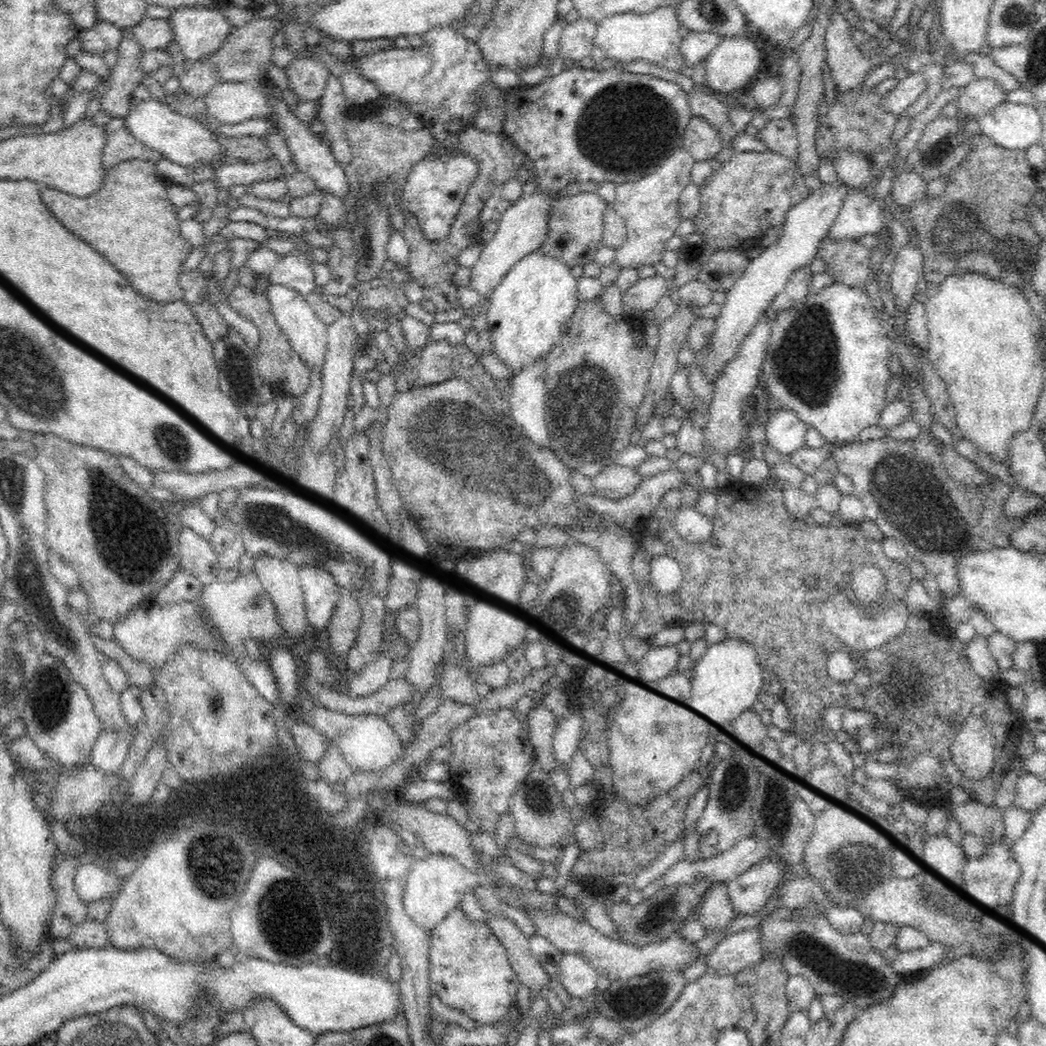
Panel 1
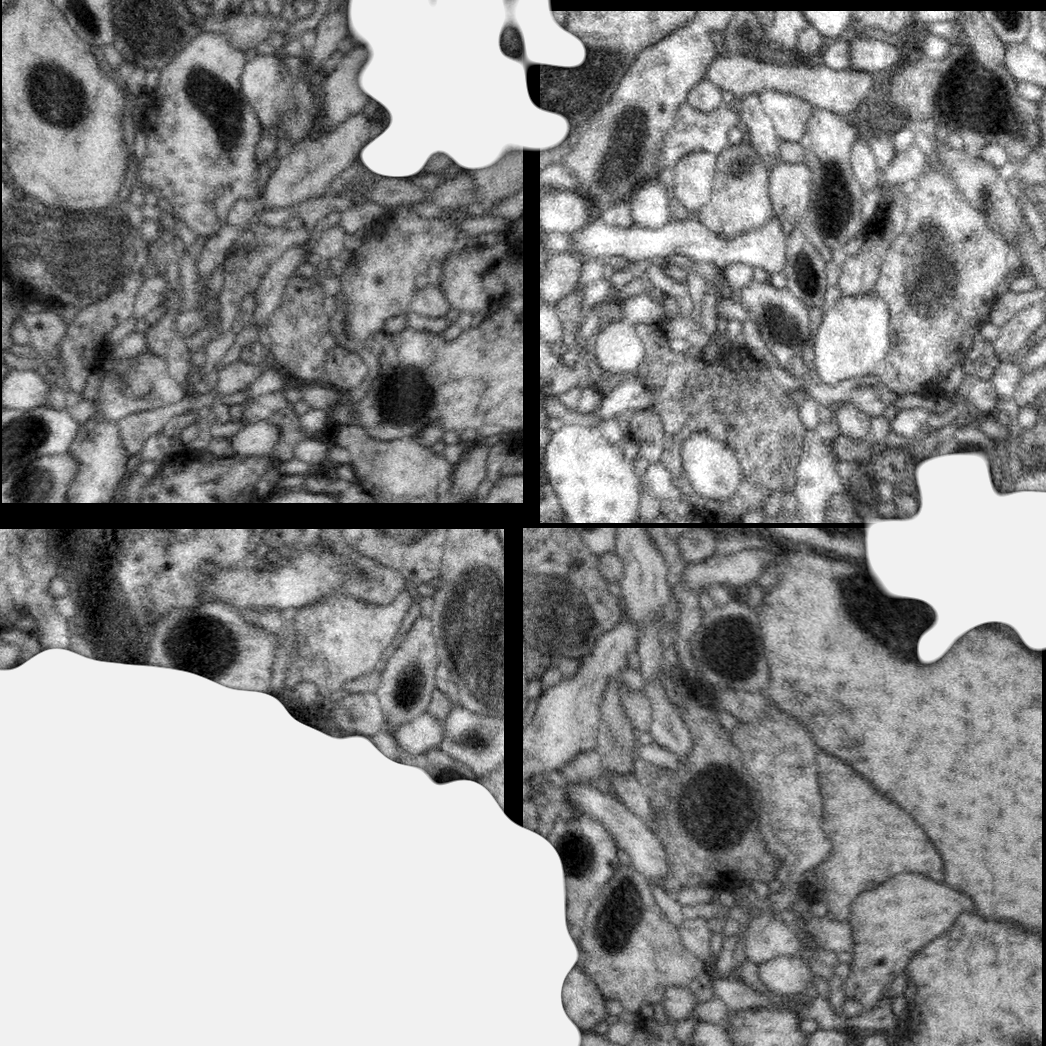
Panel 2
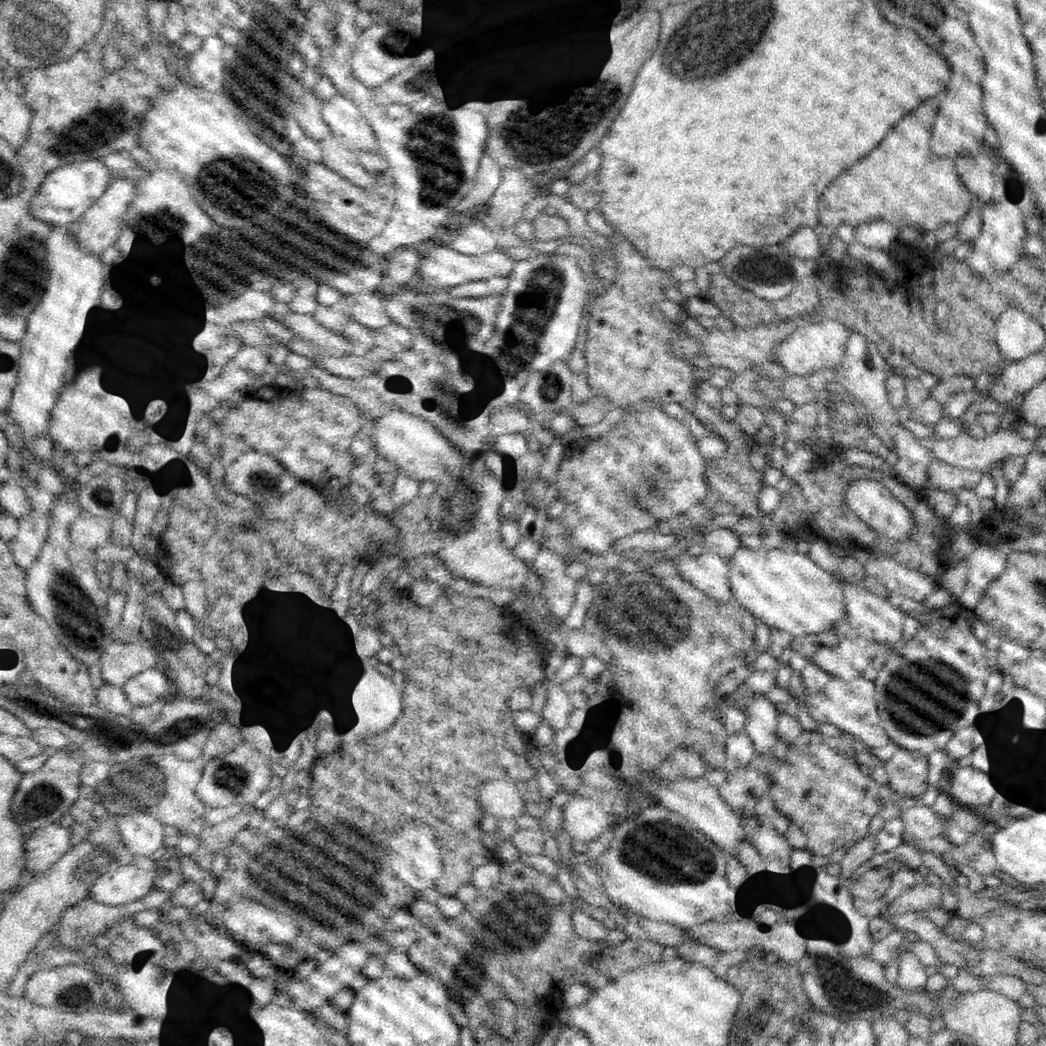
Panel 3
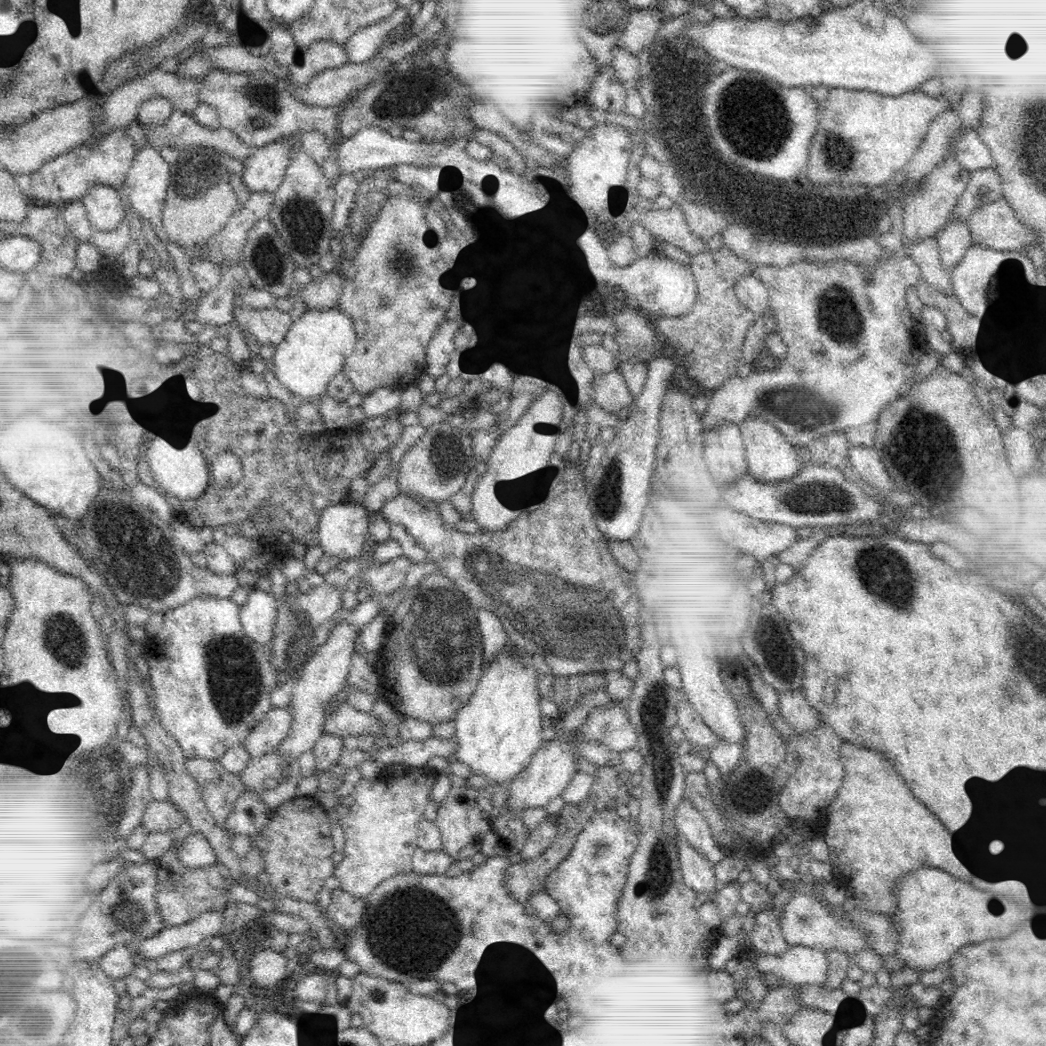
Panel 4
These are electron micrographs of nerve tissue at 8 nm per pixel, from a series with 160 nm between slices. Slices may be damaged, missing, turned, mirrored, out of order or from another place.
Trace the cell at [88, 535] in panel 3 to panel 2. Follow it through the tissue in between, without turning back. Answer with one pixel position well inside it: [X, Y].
[1025, 66]

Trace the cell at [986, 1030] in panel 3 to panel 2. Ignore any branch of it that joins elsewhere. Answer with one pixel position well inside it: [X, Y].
[102, 460]

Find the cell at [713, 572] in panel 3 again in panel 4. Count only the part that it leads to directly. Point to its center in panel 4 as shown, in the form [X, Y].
[492, 632]

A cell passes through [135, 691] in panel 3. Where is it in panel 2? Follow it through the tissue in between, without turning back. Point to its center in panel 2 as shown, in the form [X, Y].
[790, 187]

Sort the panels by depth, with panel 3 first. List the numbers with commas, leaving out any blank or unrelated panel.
3, 1, 4, 2

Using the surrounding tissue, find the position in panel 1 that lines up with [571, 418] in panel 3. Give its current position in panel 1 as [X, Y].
[408, 535]

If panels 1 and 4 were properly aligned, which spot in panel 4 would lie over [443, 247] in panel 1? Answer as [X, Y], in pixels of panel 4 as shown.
[592, 818]

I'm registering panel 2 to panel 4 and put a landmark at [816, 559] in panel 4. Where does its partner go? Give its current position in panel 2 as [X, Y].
[798, 578]

